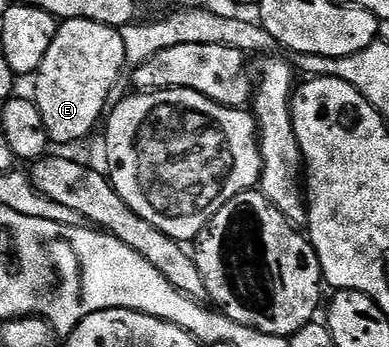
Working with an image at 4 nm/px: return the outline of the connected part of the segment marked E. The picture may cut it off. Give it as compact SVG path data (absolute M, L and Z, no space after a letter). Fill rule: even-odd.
M83 17L71 21L63 20L59 24L56 39L52 39L52 47L48 47L48 55L44 55L44 63L40 63L33 78L34 93L32 92L32 99L38 105L44 127L55 146L82 141L93 131L94 124L103 120L102 113L108 93L115 87L126 68L124 42L115 26L96 23Z

